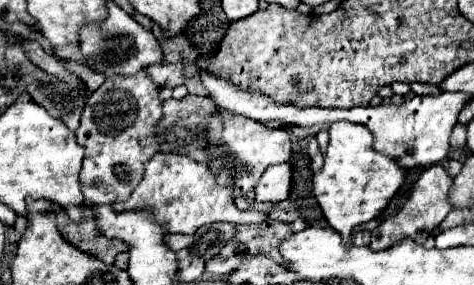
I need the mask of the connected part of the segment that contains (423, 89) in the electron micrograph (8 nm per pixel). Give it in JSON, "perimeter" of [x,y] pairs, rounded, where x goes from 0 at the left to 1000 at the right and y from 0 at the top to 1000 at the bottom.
{"perimeter":[[[884,288],[867,295],[867,316],[871,316],[880,337],[905,337],[905,330],[930,330],[930,323],[935,323],[935,316],[930,316],[926,302],[918,302],[918,295],[884,295]]]}

